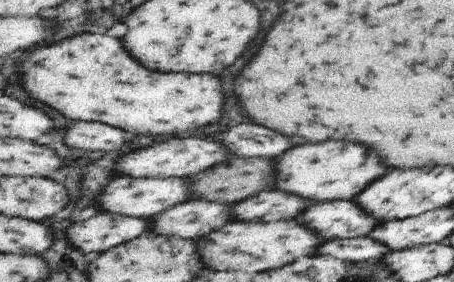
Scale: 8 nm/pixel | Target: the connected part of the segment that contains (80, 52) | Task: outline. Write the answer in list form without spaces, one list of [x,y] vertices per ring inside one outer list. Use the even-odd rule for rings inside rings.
[[[80,34],[66,38],[64,44],[40,46],[23,54],[18,61],[24,88],[36,100],[64,114],[70,120],[96,120],[106,122],[136,134],[170,136],[196,130],[204,124],[216,122],[224,114],[224,90],[222,80],[212,74],[162,74],[150,72],[136,62],[122,46],[122,40],[104,34]]]

